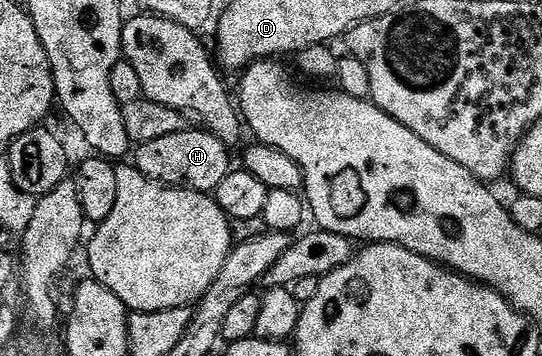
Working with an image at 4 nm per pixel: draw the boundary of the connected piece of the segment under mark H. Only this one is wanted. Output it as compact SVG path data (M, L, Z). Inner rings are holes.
M211 128L172 129L169 133L160 133L152 137L140 149L139 168L157 179L181 177L184 183L200 183L196 181L212 181L218 183L230 172L228 165L229 142L220 138L218 132Z

